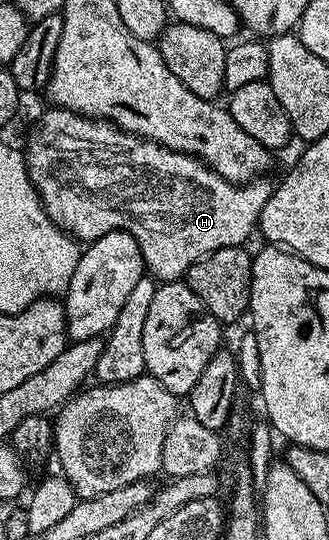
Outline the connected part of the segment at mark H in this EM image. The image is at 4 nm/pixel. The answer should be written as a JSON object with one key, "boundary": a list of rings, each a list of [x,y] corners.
{"boundary":[[[55,106],[49,107],[49,112],[40,120],[40,125],[32,132],[32,137],[28,140],[26,147],[26,159],[28,162],[28,173],[32,179],[32,185],[36,188],[36,193],[40,195],[40,201],[44,204],[46,214],[53,220],[63,232],[69,236],[75,236],[77,241],[91,242],[102,238],[102,234],[110,234],[114,230],[122,230],[129,234],[138,242],[142,250],[145,269],[157,281],[160,282],[180,282],[187,277],[190,266],[198,262],[202,257],[209,256],[212,252],[217,252],[223,248],[238,248],[245,243],[251,232],[257,231],[260,215],[266,206],[266,202],[272,196],[273,185],[267,184],[267,179],[261,178],[253,180],[250,184],[235,185],[229,180],[224,180],[217,172],[213,172],[206,164],[200,163],[194,156],[187,156],[181,152],[175,152],[165,148],[162,144],[156,144],[153,140],[143,140],[131,132],[123,132],[114,124],[109,124],[106,120],[91,120],[89,116],[80,116],[77,112],[68,112],[64,108]]]}

